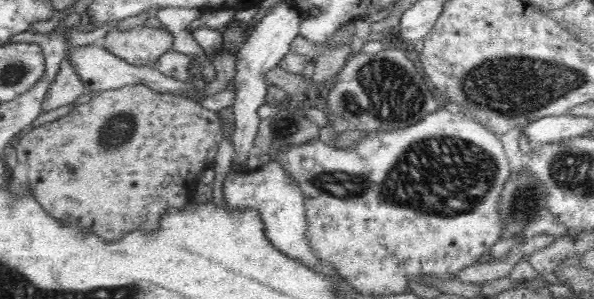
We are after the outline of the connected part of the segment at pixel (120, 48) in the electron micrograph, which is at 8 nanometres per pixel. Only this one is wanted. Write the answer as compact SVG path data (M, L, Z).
M138 25L125 31L110 30L100 43L118 58L143 67L154 64L159 56L168 52L172 40L173 34L164 27Z

